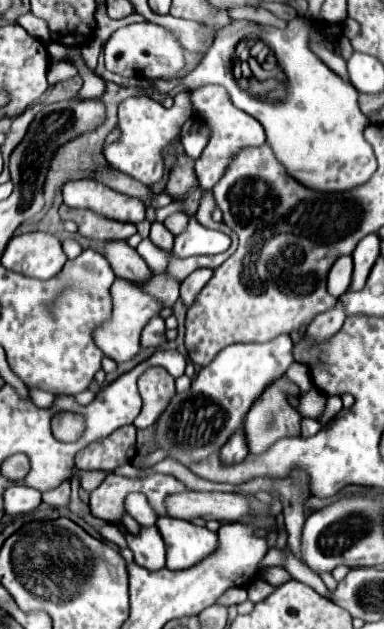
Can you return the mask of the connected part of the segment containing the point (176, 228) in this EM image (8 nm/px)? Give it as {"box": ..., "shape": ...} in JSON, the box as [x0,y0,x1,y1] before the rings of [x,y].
{"box":[164,213,188,235],"shape":[[[172,213],[172,215],[168,215],[166,221],[164,221],[166,229],[168,229],[170,233],[174,233],[174,235],[182,233],[184,227],[186,227],[186,223],[188,223],[188,215],[186,215],[186,213]]]}

